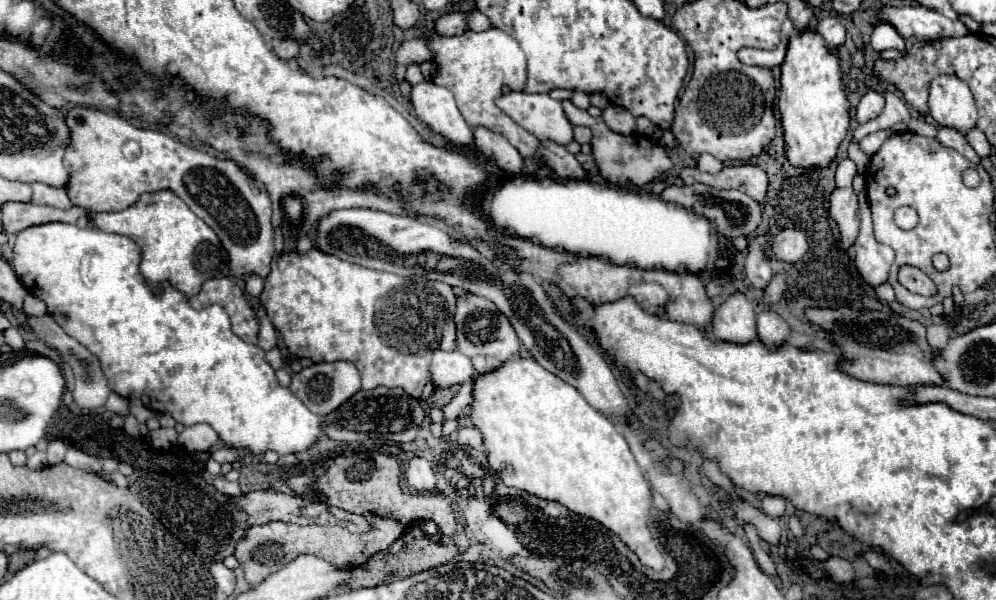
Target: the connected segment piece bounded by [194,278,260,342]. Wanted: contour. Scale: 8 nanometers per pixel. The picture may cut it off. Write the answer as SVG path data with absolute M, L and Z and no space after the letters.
M232 278L206 280L202 284L202 290L194 296L194 304L198 308L220 304L232 320L234 334L240 336L242 340L256 342L260 320L254 314L254 308L250 306L244 290Z

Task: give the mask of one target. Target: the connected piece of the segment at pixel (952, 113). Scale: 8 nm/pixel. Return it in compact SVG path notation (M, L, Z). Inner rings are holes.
M938 76L930 84L930 114L940 126L956 128L966 136L978 120L976 102L966 82L956 76Z

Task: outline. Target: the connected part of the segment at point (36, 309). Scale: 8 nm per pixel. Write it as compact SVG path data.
M28 294L24 298L24 312L26 314L34 314L34 316L42 316L42 314L46 314L46 304L40 298Z

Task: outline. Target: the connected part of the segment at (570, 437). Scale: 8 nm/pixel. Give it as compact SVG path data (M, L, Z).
M512 358L476 380L472 422L484 436L490 468L500 474L506 486L524 490L536 498L560 502L570 512L596 520L612 530L644 566L652 570L664 568L664 556L658 552L648 528L648 512L652 510L650 482L636 464L618 426L602 412L596 412L574 386L540 368L532 358Z

